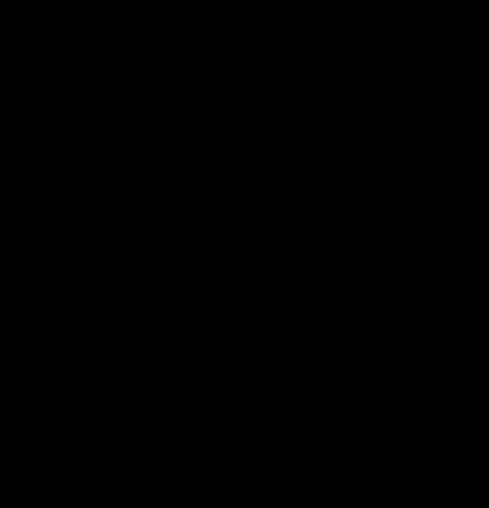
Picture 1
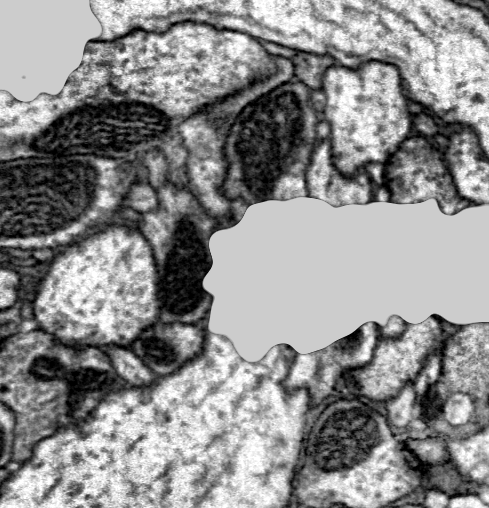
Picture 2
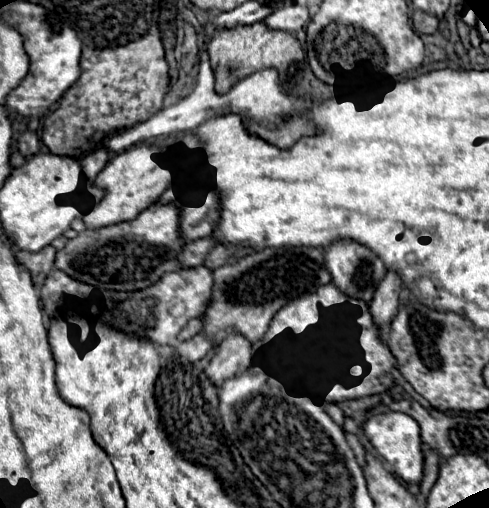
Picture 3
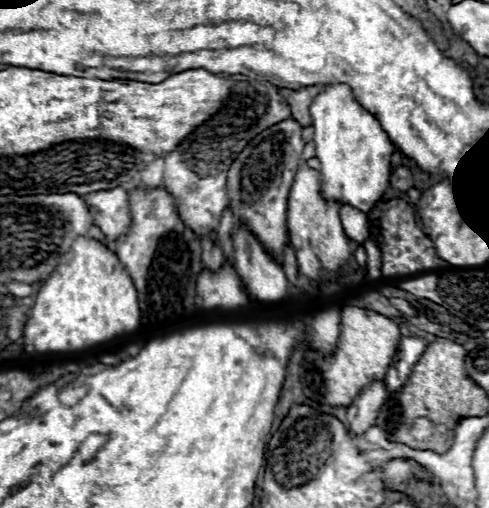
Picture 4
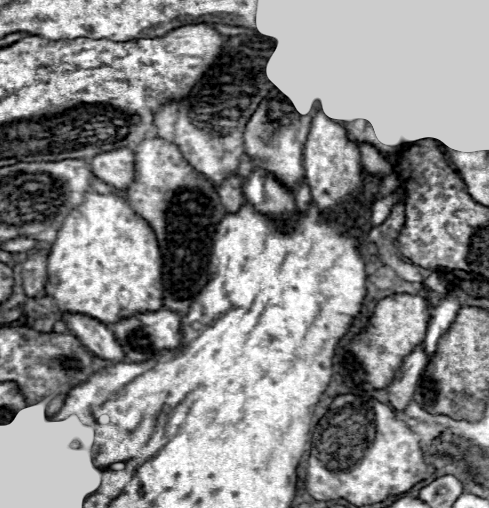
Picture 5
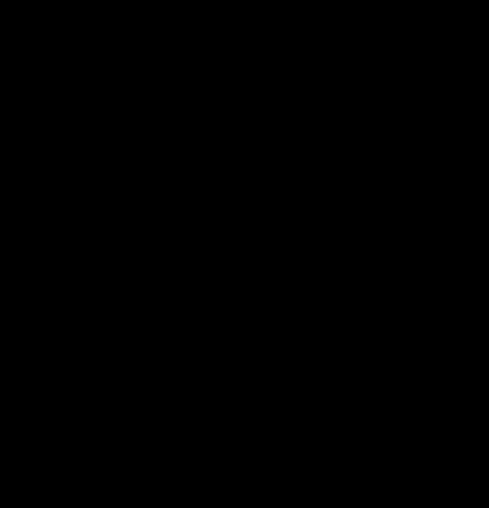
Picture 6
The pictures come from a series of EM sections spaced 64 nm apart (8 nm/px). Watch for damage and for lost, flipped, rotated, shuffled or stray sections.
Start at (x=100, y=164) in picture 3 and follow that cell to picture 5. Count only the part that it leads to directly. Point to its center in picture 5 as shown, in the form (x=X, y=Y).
(x=376, y=165)

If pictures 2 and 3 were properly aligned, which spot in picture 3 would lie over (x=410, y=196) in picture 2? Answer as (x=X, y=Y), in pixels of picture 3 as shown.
(x=104, y=120)

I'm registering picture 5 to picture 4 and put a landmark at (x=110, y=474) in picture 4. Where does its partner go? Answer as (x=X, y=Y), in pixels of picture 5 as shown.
(x=155, y=468)

